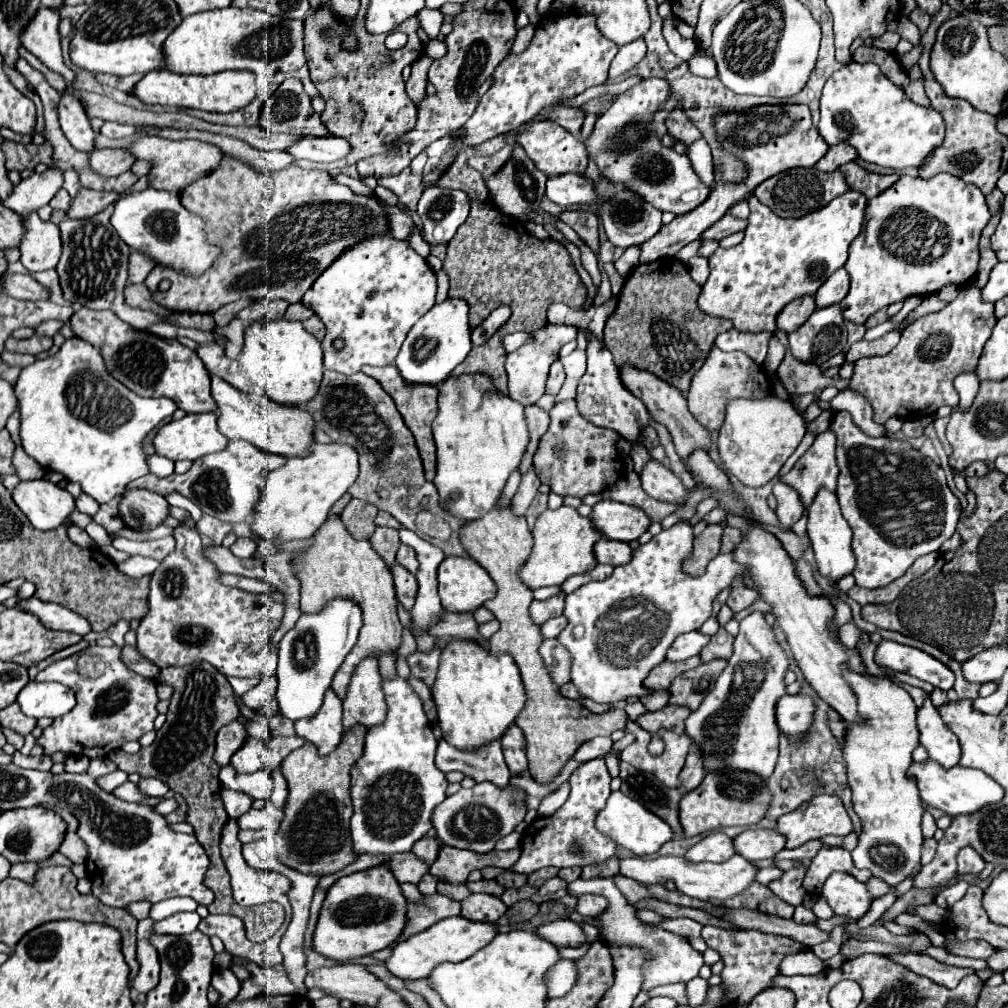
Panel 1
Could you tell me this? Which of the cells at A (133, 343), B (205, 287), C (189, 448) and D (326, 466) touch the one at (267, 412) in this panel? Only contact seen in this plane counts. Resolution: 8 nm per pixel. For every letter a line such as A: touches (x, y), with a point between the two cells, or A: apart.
A: touches (215, 404)
B: apart
C: touches (218, 428)
D: touches (307, 451)

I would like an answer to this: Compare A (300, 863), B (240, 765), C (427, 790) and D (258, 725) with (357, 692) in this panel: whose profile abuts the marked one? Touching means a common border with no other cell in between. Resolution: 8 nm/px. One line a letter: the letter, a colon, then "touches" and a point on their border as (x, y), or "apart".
A: touches (355, 726)
B: apart
C: touches (385, 705)
D: apart

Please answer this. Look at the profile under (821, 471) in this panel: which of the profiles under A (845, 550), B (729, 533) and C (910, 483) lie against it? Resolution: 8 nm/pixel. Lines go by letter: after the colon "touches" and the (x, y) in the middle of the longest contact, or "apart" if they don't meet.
A: touches (817, 493)
B: apart
C: touches (835, 458)

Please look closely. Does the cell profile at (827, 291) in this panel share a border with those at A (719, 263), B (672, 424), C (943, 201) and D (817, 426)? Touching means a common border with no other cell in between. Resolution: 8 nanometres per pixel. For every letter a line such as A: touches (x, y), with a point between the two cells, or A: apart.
A: touches (828, 278)
B: apart
C: touches (849, 284)
D: apart

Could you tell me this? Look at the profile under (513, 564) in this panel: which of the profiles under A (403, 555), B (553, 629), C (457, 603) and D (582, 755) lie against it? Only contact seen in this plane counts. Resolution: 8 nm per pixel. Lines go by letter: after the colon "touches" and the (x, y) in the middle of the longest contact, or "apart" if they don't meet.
A: apart
B: touches (541, 633)
C: touches (488, 575)
D: touches (590, 739)

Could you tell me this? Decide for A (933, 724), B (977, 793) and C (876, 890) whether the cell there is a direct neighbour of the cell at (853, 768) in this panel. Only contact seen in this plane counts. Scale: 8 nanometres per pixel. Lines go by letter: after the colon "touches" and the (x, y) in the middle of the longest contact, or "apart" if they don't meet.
A: touches (917, 727)
B: touches (916, 783)
C: touches (883, 879)

